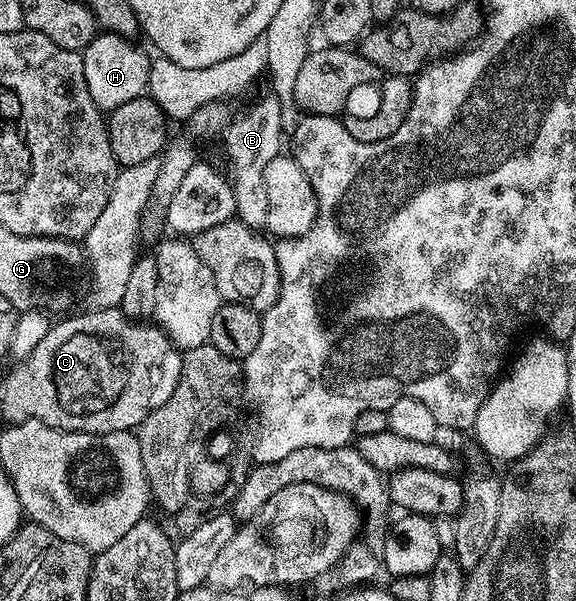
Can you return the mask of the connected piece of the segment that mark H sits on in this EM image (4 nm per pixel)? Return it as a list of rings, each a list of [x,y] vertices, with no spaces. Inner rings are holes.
[[[97,34],[93,42],[89,42],[89,46],[81,53],[89,94],[104,113],[109,114],[117,106],[125,106],[125,102],[133,102],[133,98],[148,91],[152,57],[146,56],[141,49],[134,48],[131,43],[126,36]]]

